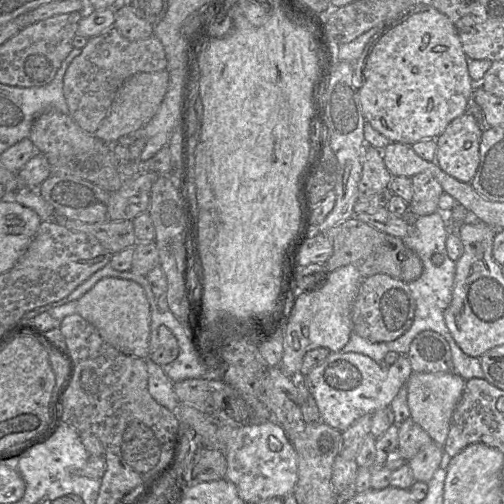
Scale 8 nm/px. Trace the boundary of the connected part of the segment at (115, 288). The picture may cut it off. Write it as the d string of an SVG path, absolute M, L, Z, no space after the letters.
M115 277L100 279L77 300L76 313L92 324L106 343L120 352L141 359L150 355L150 304L144 289L135 281Z

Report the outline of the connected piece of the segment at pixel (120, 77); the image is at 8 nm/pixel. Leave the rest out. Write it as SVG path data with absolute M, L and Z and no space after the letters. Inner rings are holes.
M114 26L88 39L82 52L69 65L64 76L64 96L69 115L86 132L94 134L108 114L116 92L131 76L166 69L167 59L160 40L154 35L132 41Z

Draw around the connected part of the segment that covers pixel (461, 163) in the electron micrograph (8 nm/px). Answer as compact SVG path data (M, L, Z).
M471 112L455 118L436 139L435 163L449 176L471 183L479 166L483 130Z

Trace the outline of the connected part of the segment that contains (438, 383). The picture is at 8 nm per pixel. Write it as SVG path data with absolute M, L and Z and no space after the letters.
M413 371L405 384L408 391L410 417L429 434L433 442L441 447L448 437L452 415L462 397L465 382L453 371L445 373Z

